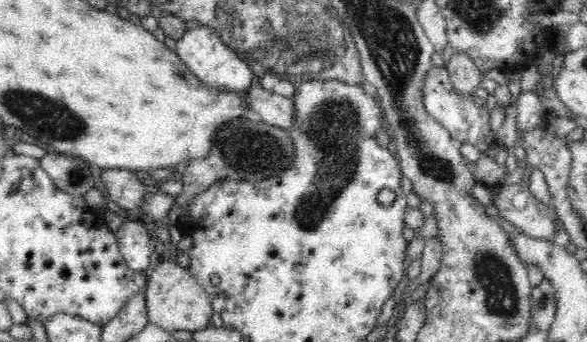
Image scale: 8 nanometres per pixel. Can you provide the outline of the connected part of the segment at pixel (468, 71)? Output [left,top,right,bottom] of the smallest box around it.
[447,53,483,98]

